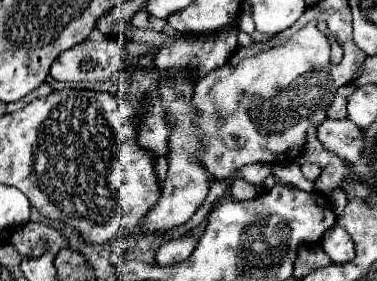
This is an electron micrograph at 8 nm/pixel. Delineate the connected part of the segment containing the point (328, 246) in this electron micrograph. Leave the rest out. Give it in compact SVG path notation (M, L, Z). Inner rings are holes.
M340 225L332 227L332 231L326 231L320 245L334 263L346 263L354 257L354 241Z

